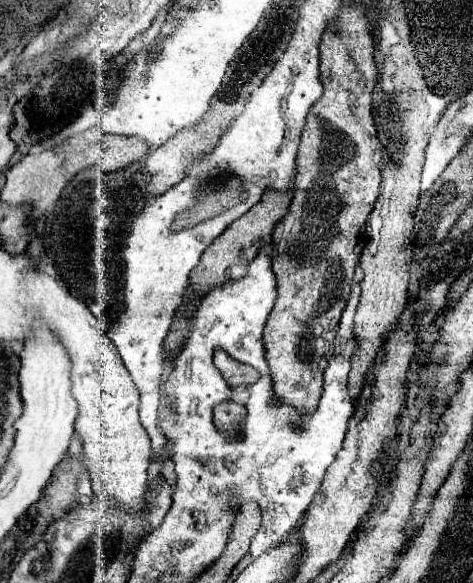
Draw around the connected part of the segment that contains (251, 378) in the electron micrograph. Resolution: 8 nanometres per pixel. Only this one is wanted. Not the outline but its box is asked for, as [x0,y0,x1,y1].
[214,350,258,386]

